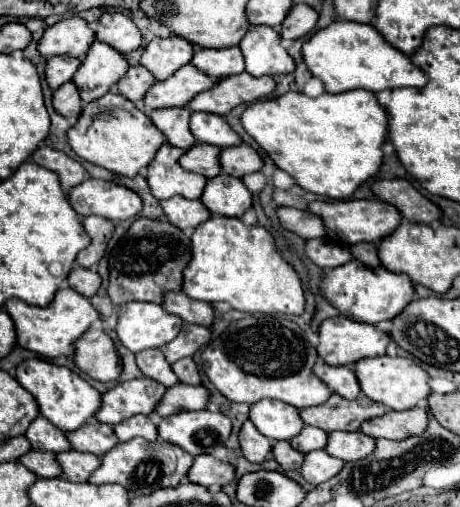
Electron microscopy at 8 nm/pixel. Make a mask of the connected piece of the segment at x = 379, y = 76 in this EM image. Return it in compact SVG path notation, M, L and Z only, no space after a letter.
M333 21L329 27L319 29L305 45L303 59L313 73L325 83L329 93L345 93L353 89L367 89L379 93L383 89L395 87L423 87L427 83L427 73L413 61L389 45L381 33L369 23L355 21Z

